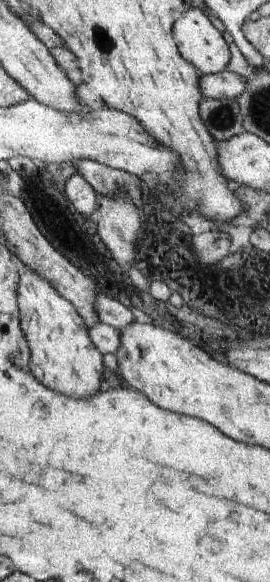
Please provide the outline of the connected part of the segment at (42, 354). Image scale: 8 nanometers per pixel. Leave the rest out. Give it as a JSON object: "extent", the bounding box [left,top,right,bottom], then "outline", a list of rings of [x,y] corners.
{"extent":[17,265,104,399],"outline":[[[25,265],[20,266],[17,305],[21,329],[29,346],[28,370],[51,391],[71,399],[91,399],[104,388],[103,354],[90,340],[88,327],[74,306],[62,298],[51,284],[42,280],[41,276]]]}

